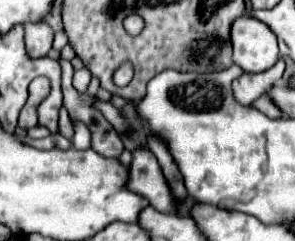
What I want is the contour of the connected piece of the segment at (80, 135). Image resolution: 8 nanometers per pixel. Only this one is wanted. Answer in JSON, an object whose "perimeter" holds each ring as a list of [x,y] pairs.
{"perimeter":[[[72,119],[72,127],[74,127],[74,147],[80,149],[80,151],[88,149],[90,147],[90,131],[88,131],[88,127],[78,119]]]}

